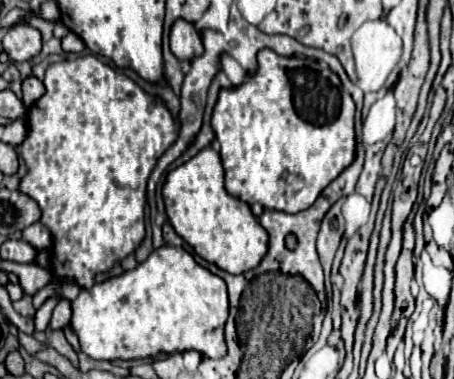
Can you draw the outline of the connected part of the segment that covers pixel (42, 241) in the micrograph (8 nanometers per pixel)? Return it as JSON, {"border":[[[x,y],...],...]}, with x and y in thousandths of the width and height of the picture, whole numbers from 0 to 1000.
{"border":[[[79,588],[79,594],[66,594],[62,604],[48,609],[48,631],[57,641],[66,641],[75,657],[101,657],[115,646],[115,615],[106,609],[101,594],[93,588]]]}

